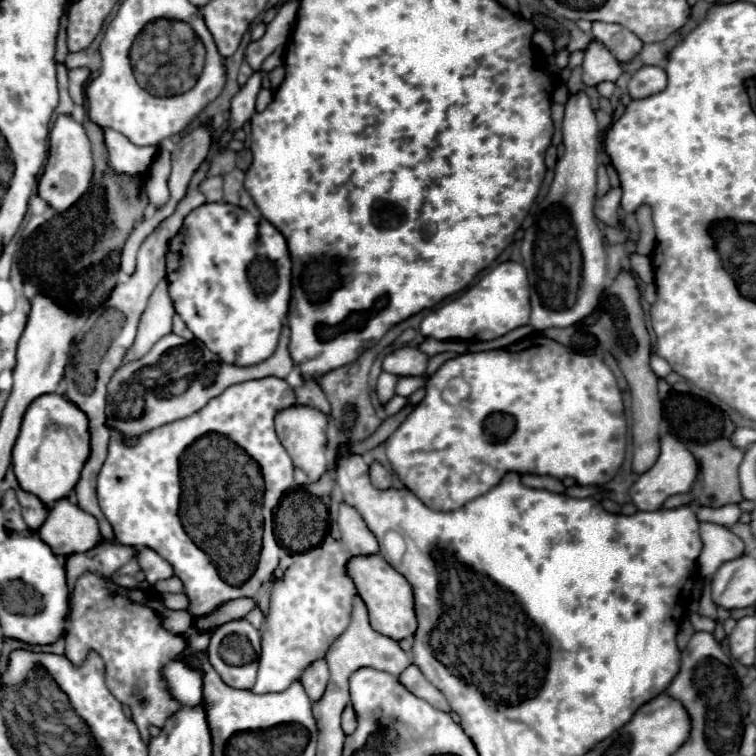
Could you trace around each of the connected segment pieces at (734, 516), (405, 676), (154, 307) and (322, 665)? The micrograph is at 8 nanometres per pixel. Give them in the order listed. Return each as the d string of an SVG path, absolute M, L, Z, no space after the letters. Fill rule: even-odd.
M723 505L723 507L693 507L699 521L711 521L711 523L719 523L725 527L731 527L733 523L739 521L741 517L741 509L739 505ZM703 509L703 511L699 511Z
M415 665L407 667L407 669L399 675L399 681L401 681L413 695L417 695L419 699L425 699L425 701L431 703L435 709L441 709L441 711L445 711L445 713L451 713L451 705L449 705L447 697L445 697L443 693L439 693L439 689L435 689L435 687L423 677L423 673L421 673Z
M163 279L151 299L147 309L143 311L141 319L139 319L139 331L137 337L133 341L133 345L127 349L125 353L125 361L133 361L139 359L143 355L147 355L151 351L151 347L165 335L171 333L171 319L173 319L175 311L167 293L167 281Z
M317 659L315 663L311 663L301 677L301 685L305 687L311 701L319 701L323 697L327 681L329 681L329 669L325 659Z

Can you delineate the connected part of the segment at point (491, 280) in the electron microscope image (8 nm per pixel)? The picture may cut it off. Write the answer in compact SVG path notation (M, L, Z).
M505 261L489 271L477 285L469 287L459 297L447 301L445 305L431 311L421 321L421 335L433 339L459 339L459 341L491 341L515 327L527 325L529 305L529 285L527 273L521 263Z

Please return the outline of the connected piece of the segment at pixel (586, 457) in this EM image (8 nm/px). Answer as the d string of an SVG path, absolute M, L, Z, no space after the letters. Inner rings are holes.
M535 335L531 341L529 339L521 339L505 349L493 349L493 351L481 351L481 353L463 353L455 359L449 359L445 361L433 377L429 377L427 385L425 385L425 397L423 401L407 415L407 419L401 423L401 427L385 441L385 447L387 447L387 459L393 467L393 471L399 475L399 479L403 481L403 485L415 493L429 509L435 509L435 511L457 511L461 509L467 501L487 493L491 487L495 487L501 477L509 471L515 471L515 473L535 473L535 475L551 475L551 477L557 477L557 479L563 479L563 477L571 477L575 479L579 485L605 485L607 481L611 481L617 473L617 469L623 465L623 457L625 457L625 431L627 431L627 425L625 425L625 417L623 417L623 401L621 401L621 393L617 389L617 381L611 373L611 369L603 363L601 357L597 355L579 355L579 353L573 353L573 351L567 351L567 347L563 347L561 343L557 343L555 339L549 339L545 335ZM451 381L465 381L469 385L469 393L465 399L461 399L459 403L451 405L449 403L449 393L445 395L445 389L449 387ZM491 413L507 413L507 415L513 415L517 417L517 429L515 433L509 435L507 441L491 441L487 435L485 435L485 419L487 415Z

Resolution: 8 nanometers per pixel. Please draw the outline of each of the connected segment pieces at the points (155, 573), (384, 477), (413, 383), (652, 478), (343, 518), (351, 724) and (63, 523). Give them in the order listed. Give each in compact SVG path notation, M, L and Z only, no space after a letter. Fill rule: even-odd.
M141 547L137 551L137 561L145 573L145 581L155 585L159 579L169 579L173 577L173 567L169 561L165 561L159 553L155 553L153 549Z
M373 461L369 465L369 475L371 475L371 483L377 489L389 489L391 487L391 475L389 475L389 471L385 471L385 467L381 463Z
M401 377L399 383L397 383L397 387L399 387L399 395L401 395L401 397L409 397L415 389L423 387L425 381L427 381L425 377Z
M665 433L665 435L661 435L661 455L659 455L659 459L655 461L655 465L649 471L639 475L639 479L629 489L629 495L631 495L631 499L633 499L633 503L637 505L639 511L657 511L657 509L661 509L663 501L669 495L687 493L691 489L691 483L695 481L695 475L697 475L697 461L691 455L691 451L675 435Z
M341 503L337 523L341 531L341 541L347 545L351 555L367 555L379 551L375 535L367 529L363 517L355 507Z
M347 705L345 707L345 711L343 711L343 719L341 719L341 725L343 725L343 731L349 735L349 733L353 733L353 729L355 729L355 725L357 725L357 721L355 721L355 711L351 709L351 705Z
M67 497L51 507L49 517L39 527L37 535L51 545L55 555L63 557L93 549L101 541L97 519Z

